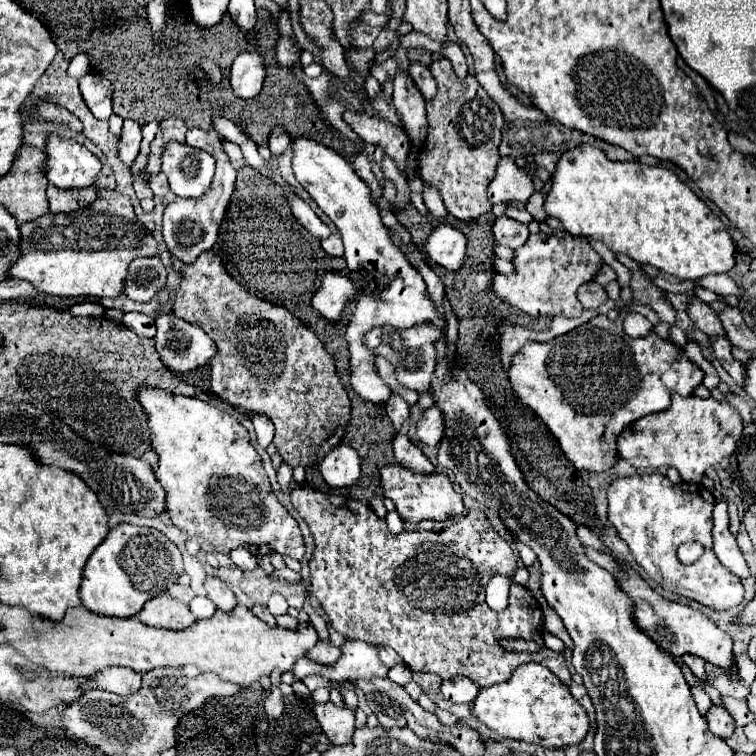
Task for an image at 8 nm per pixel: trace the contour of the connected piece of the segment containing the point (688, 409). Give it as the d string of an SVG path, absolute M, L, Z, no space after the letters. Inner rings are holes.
M674 394L672 404L664 412L644 416L634 422L634 428L620 434L618 452L620 458L628 460L636 468L674 466L682 480L700 482L710 466L718 464L722 458L728 458L736 450L742 430L742 416L730 402L718 402L714 398L704 400L698 396L682 398L680 394Z

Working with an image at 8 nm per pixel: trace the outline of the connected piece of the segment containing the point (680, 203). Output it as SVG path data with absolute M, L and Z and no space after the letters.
M588 144L562 154L544 208L550 216L562 220L572 236L600 240L614 254L620 252L640 264L652 264L680 280L700 280L708 274L722 274L736 264L736 244L724 222L672 170L644 166L640 162L612 162L600 148Z

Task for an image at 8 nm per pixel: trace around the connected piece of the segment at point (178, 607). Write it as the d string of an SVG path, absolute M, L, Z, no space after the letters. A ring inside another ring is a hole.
M160 592L152 600L148 600L148 604L144 604L136 618L148 626L172 630L184 630L196 622L188 604L178 602L168 592Z

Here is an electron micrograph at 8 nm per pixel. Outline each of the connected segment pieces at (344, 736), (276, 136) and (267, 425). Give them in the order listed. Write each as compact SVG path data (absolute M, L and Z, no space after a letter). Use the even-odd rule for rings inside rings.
M332 702L314 704L314 716L322 726L322 732L332 744L348 744L354 734L354 710L346 706L336 706Z
M274 128L274 132L270 134L270 140L268 140L268 148L274 156L280 156L286 148L290 146L290 136L286 130L282 128Z
M260 414L252 416L252 424L254 424L254 430L256 430L258 444L262 448L266 448L274 438L274 424L268 420L268 416L260 416Z

